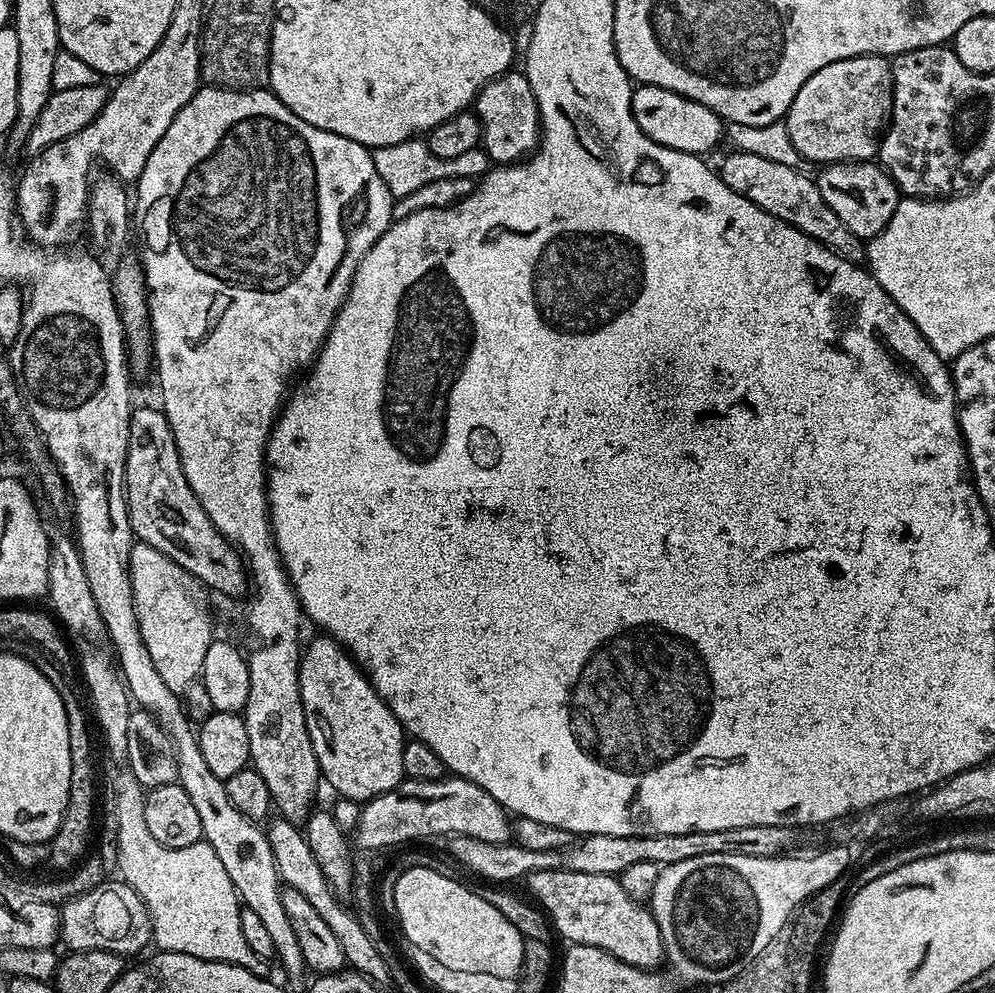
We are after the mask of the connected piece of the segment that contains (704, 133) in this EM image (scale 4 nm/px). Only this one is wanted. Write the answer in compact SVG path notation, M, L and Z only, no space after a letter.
M639 85L632 94L632 113L642 134L670 150L682 150L686 154L703 157L708 154L704 152L710 151L726 136L725 121L714 114L714 110L662 86Z

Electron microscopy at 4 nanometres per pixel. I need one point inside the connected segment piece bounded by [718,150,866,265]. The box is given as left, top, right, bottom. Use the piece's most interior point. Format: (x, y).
(783, 191)

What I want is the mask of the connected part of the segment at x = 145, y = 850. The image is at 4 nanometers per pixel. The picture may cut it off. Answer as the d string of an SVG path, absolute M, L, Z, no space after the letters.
M124 774L120 780L120 793L116 796L116 840L120 845L116 848L116 856L120 859L120 872L123 883L129 884L131 888L142 898L142 902L148 907L148 912L152 916L152 938L155 947L161 952L177 952L178 954L190 954L194 958L202 958L203 960L217 960L218 962L226 962L227 964L237 964L243 968L249 968L254 974L267 977L269 975L269 965L261 960L259 956L254 954L254 950L250 950L250 946L246 946L246 937L242 934L242 918L240 910L242 901L236 895L236 887L234 882L230 882L230 874L226 874L226 869L222 867L222 862L218 862L218 854L214 854L214 846L206 843L198 843L192 845L190 850L181 850L171 848L170 846L162 846L162 842L158 842L158 838L154 838L154 834L150 834L150 830L146 826L146 818L144 817L144 802L146 799L146 789L143 784L139 784L131 774Z

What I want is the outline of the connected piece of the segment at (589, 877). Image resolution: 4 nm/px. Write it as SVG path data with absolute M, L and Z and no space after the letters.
M538 870L527 877L526 885L533 892L535 903L546 913L551 927L565 936L568 944L598 946L614 958L635 968L656 970L664 960L664 943L658 930L658 922L652 916L651 907L639 900L632 900L626 890L622 890L619 879L606 874L578 874L568 870Z

